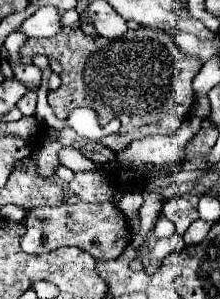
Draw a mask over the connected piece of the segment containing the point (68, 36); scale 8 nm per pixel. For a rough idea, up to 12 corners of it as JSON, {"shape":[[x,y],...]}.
{"shape":[[78,25],[28,39],[20,57],[56,57],[58,119],[118,111],[102,141],[124,151],[174,135],[204,65],[166,31],[118,39]]}

